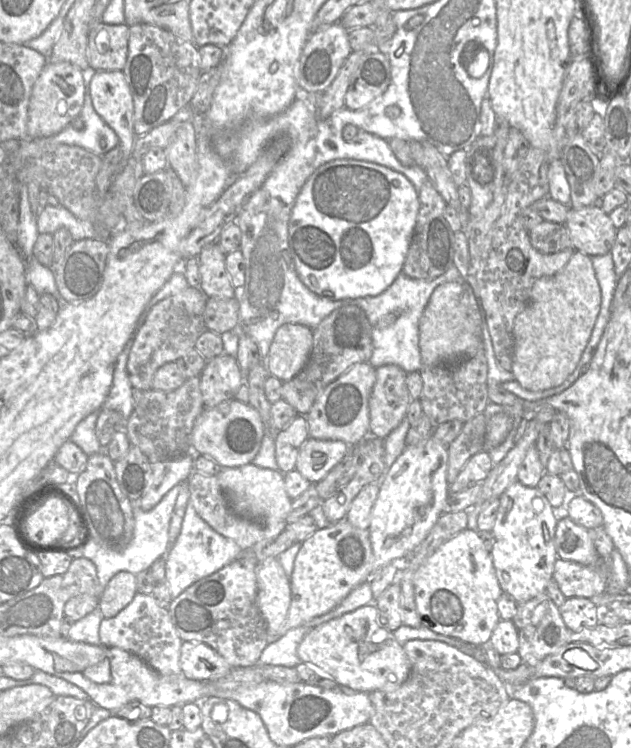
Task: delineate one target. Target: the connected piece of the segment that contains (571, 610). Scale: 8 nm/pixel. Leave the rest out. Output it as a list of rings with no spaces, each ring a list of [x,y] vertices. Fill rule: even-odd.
[[[567,598],[559,607],[562,619],[571,631],[593,628],[598,624],[598,607],[590,598]]]

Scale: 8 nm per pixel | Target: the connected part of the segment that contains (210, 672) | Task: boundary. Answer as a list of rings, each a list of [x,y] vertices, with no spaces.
[[[183,641],[180,667],[186,678],[216,681],[234,669],[218,652],[202,642]]]

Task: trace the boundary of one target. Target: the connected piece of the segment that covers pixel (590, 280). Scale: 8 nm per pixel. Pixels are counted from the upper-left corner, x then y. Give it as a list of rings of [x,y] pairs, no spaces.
[[[574,251],[565,267],[555,275],[537,279],[527,306],[514,320],[511,372],[516,381],[535,392],[560,386],[576,369],[600,306],[601,291],[591,257],[581,251]]]

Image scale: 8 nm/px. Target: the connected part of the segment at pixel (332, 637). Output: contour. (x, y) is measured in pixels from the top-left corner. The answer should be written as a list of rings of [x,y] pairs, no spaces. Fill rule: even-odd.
[[[368,604],[312,628],[298,646],[301,662],[355,692],[396,690],[409,678],[411,663],[393,633],[378,624],[378,615],[375,604]]]

